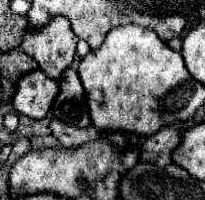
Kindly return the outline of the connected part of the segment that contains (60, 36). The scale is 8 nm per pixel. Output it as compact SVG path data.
M54 18L48 26L36 32L26 32L20 48L38 62L42 72L60 80L74 60L76 42L78 38L74 36L70 22L66 18Z

